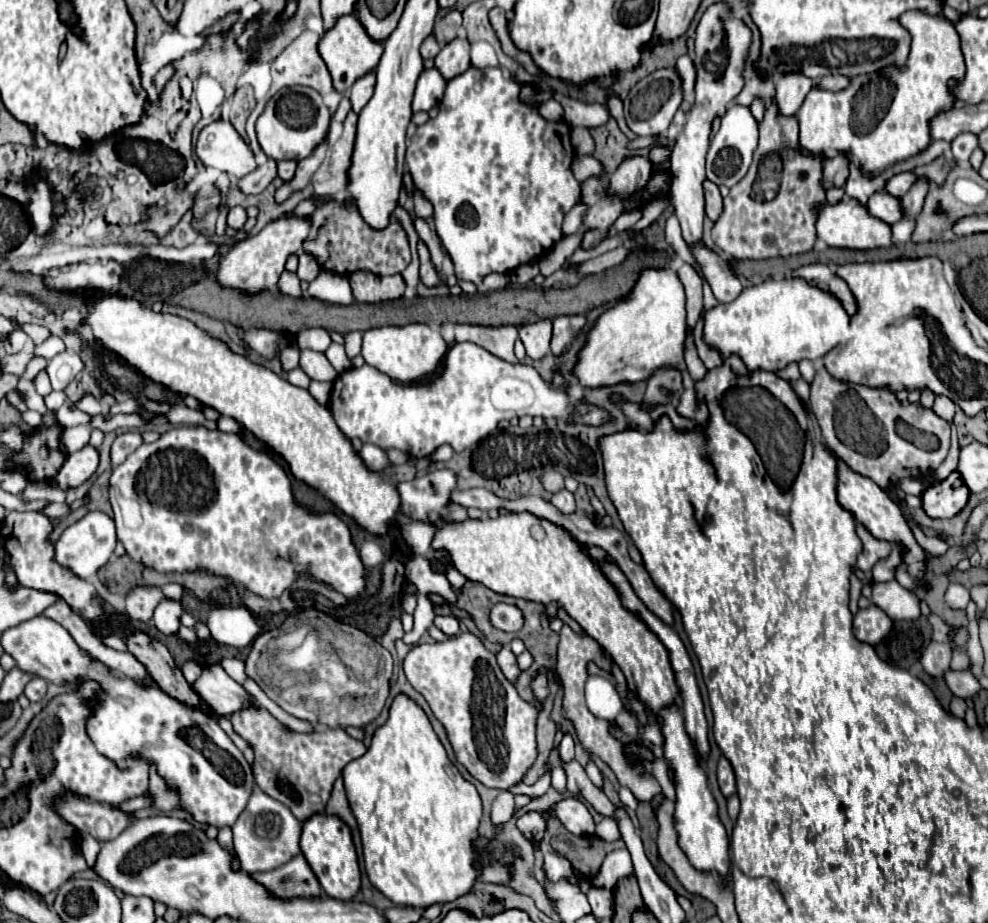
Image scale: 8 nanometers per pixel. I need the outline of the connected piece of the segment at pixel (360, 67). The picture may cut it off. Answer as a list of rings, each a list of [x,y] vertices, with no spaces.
[[[343,15],[335,21],[335,25],[323,33],[319,41],[319,53],[333,77],[333,85],[337,91],[347,91],[359,77],[369,73],[371,69],[377,67],[381,55],[383,55],[383,45],[377,41],[371,41],[371,37],[365,33],[363,25],[355,15]]]

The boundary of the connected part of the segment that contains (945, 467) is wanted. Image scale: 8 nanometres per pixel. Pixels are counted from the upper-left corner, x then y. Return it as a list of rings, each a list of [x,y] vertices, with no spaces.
[[[951,423],[951,447],[945,461],[934,471],[934,477],[942,481],[955,471],[958,465],[959,454],[960,448],[958,444],[957,428]]]

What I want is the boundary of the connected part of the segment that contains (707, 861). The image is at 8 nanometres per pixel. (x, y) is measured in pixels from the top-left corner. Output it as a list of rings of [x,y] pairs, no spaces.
[[[505,513],[497,519],[467,519],[463,523],[439,525],[431,547],[447,549],[461,575],[483,583],[495,593],[529,599],[541,605],[555,601],[615,659],[627,677],[627,685],[651,709],[649,717],[659,717],[663,721],[663,749],[669,767],[675,771],[675,819],[681,849],[687,853],[693,867],[725,875],[729,869],[727,833],[717,817],[715,799],[707,789],[707,775],[703,767],[699,767],[699,759],[685,733],[683,715],[673,705],[679,697],[679,689],[667,647],[659,643],[659,637],[639,619],[639,615],[631,615],[631,611],[623,607],[619,591],[615,591],[615,585],[607,575],[603,575],[585,545],[579,543],[563,525],[539,519],[533,513]]]

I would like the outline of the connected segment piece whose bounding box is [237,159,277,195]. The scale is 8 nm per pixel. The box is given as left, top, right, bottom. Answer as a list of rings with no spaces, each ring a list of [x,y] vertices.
[[[269,159],[265,165],[261,165],[259,169],[255,169],[247,177],[243,177],[237,183],[237,187],[245,195],[259,195],[275,177],[277,177],[277,167],[275,167],[275,161]]]

